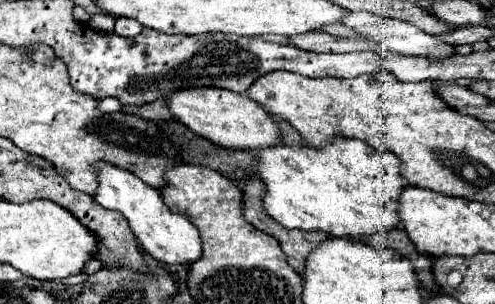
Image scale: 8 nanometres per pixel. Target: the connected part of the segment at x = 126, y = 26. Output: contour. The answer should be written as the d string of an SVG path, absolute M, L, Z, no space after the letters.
M117 18L115 20L115 32L125 36L125 34L133 34L137 36L143 30L143 26L139 22L135 22L133 18Z

